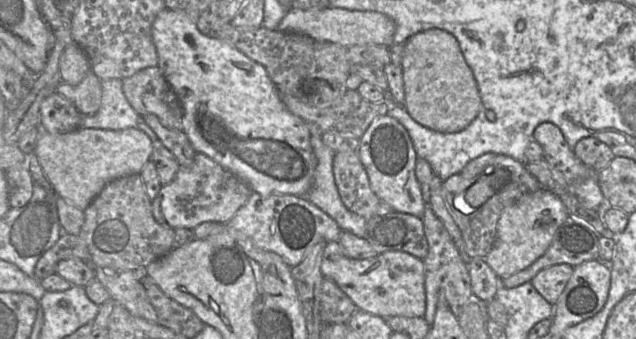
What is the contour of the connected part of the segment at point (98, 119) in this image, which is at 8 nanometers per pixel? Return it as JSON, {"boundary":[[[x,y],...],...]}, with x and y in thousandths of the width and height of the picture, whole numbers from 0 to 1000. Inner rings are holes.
{"boundary":[[[192,233],[157,236],[157,251],[157,319],[149,336],[129,342],[124,375],[192,383],[215,375],[226,354],[203,304],[193,265]]]}

